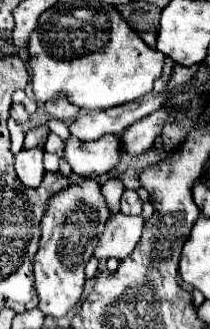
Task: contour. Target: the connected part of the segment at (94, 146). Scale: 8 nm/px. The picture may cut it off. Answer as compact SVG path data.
M106 134L106 138L98 138L92 142L84 142L78 138L66 140L66 160L70 162L74 174L78 176L102 176L114 170L122 158L122 142L120 136Z

